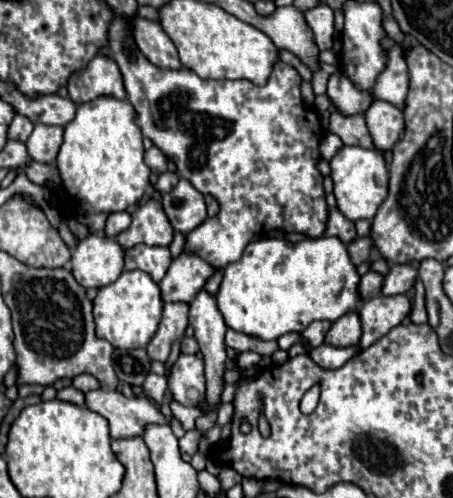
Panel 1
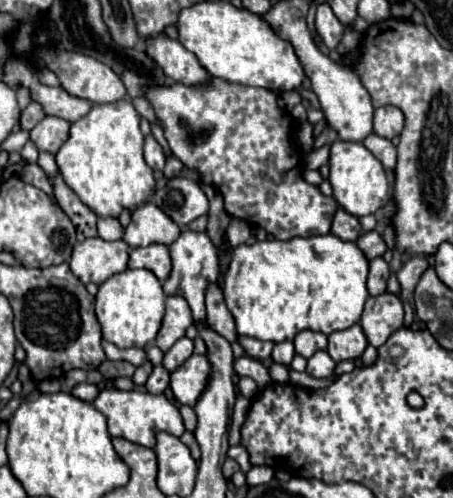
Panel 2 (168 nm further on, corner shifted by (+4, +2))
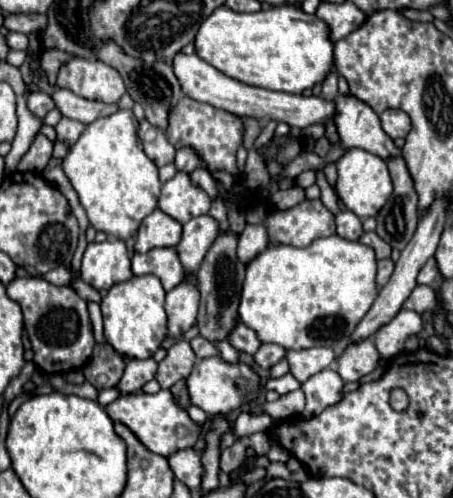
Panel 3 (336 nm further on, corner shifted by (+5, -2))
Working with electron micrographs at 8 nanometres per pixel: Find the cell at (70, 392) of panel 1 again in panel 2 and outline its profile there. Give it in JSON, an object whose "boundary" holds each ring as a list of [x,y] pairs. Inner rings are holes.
{"boundary":[[[78,383],[70,393],[72,393],[74,397],[90,403],[90,401],[98,395],[98,387],[96,387],[96,385],[90,385],[90,383]]]}

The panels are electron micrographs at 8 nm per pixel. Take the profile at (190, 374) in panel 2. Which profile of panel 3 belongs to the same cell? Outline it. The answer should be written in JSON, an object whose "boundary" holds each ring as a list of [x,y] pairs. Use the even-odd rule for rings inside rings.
{"boundary":[[[221,357],[201,359],[187,379],[191,403],[201,407],[207,415],[227,415],[241,409],[245,403],[237,387],[241,369],[247,367],[241,363],[225,363]]]}

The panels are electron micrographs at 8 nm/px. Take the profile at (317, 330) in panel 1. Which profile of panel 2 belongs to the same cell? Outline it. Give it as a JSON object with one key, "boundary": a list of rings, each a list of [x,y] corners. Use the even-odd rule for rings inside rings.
{"boundary":[[[304,329],[300,331],[296,337],[294,337],[294,347],[296,347],[296,353],[302,355],[302,357],[312,357],[318,349],[326,349],[328,341],[326,341],[326,335],[320,333],[320,331],[310,331],[310,329]]]}

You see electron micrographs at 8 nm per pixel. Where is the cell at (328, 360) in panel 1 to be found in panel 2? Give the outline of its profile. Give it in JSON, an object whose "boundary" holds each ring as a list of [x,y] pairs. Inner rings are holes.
{"boundary":[[[316,351],[310,359],[308,359],[308,367],[306,371],[312,375],[312,377],[330,377],[332,371],[334,371],[336,363],[334,359],[326,353],[326,351]]]}

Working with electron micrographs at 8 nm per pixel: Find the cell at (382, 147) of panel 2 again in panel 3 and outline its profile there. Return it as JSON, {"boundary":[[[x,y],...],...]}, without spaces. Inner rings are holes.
{"boundary":[[[401,157],[387,161],[395,191],[385,207],[377,213],[377,229],[375,233],[387,241],[395,249],[403,249],[411,235],[415,233],[419,221],[417,209],[417,191],[413,185],[413,177]]]}

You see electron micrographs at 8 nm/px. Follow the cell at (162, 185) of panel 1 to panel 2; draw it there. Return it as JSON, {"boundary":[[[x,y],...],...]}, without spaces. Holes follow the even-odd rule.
{"boundary":[[[170,157],[168,161],[166,161],[166,167],[164,167],[164,177],[166,179],[172,179],[172,177],[178,177],[180,173],[182,173],[182,169],[184,169],[184,165],[176,159],[176,157]]]}

